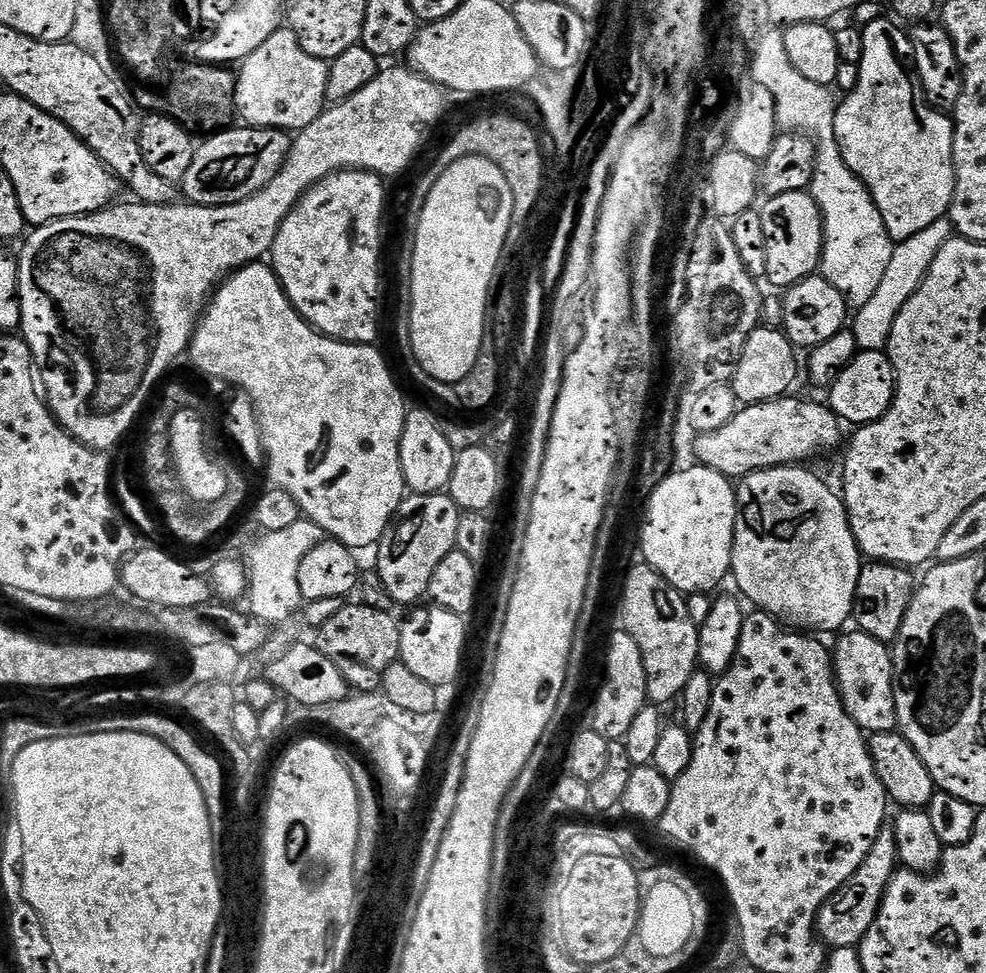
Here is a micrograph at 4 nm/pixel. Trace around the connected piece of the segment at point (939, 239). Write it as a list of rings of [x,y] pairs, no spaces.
[[[941,222],[934,226],[926,226],[926,230],[914,234],[914,238],[906,238],[899,241],[893,247],[890,254],[890,263],[886,265],[886,274],[882,278],[882,283],[878,285],[878,291],[870,297],[870,302],[866,306],[855,309],[850,320],[850,331],[856,339],[856,347],[862,352],[883,352],[887,349],[890,330],[894,318],[906,306],[906,302],[922,286],[934,258],[938,258],[938,250],[946,240],[951,240],[954,229],[951,223]]]

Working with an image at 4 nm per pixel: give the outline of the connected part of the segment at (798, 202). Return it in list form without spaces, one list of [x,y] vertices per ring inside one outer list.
[[[808,190],[770,196],[763,202],[764,208],[759,209],[759,214],[762,218],[762,234],[766,234],[766,280],[767,283],[770,282],[774,287],[780,288],[776,290],[787,290],[808,276],[817,275],[824,253],[824,220],[820,217],[816,199]]]

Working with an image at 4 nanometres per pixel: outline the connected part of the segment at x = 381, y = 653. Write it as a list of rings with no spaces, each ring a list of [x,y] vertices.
[[[363,602],[355,603],[345,603],[344,608],[338,610],[338,614],[334,614],[334,618],[330,618],[330,622],[315,629],[314,647],[322,654],[326,654],[326,658],[330,658],[330,662],[334,662],[334,666],[338,666],[342,678],[346,678],[349,689],[360,694],[372,694],[380,688],[386,670],[390,670],[390,666],[400,659],[400,624],[398,620],[395,620],[397,617],[391,612],[374,610]]]

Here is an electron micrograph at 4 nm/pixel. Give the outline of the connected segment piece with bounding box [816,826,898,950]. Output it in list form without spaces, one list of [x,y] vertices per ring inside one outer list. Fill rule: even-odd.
[[[884,827],[878,834],[874,846],[870,846],[870,854],[850,874],[850,878],[828,899],[818,910],[816,934],[820,943],[829,949],[856,948],[864,940],[864,935],[874,926],[874,918],[878,918],[880,906],[886,886],[891,884],[898,871],[896,858],[896,833],[891,827]]]

